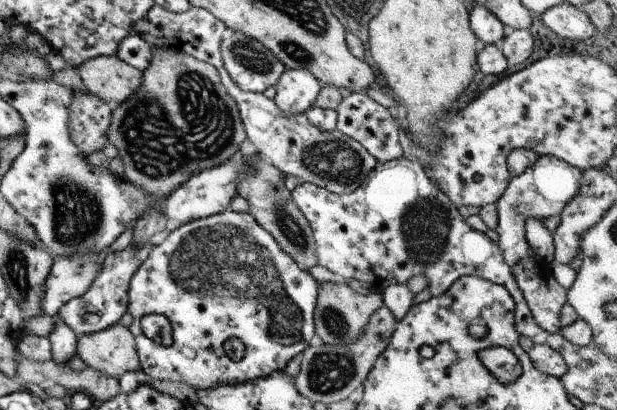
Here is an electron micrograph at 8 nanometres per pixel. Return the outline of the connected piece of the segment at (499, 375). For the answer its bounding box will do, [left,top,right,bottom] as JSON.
[477,347,520,384]

